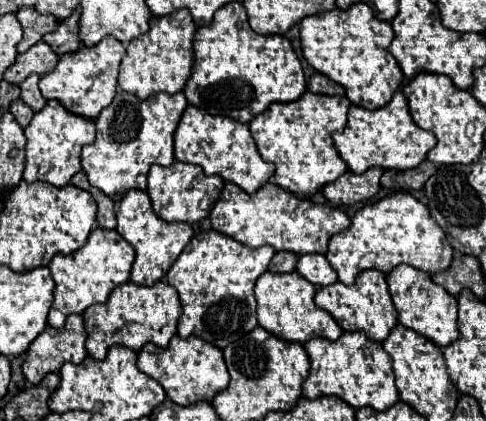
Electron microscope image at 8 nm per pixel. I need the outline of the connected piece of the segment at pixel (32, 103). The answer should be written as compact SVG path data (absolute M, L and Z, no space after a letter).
M29 75L19 87L21 87L21 101L25 105L29 105L33 111L41 111L45 107L45 99L37 87L39 83L39 75Z

